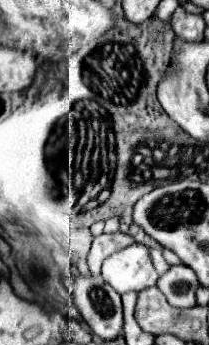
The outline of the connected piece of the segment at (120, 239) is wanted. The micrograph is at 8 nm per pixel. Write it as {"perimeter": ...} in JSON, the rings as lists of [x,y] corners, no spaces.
{"perimeter":[[[117,231],[117,233],[111,233],[111,235],[99,235],[93,239],[93,245],[91,245],[91,251],[87,255],[87,265],[89,265],[89,271],[91,275],[99,275],[101,271],[101,263],[105,261],[105,257],[109,257],[111,253],[131,245],[135,239],[123,231]]]}

